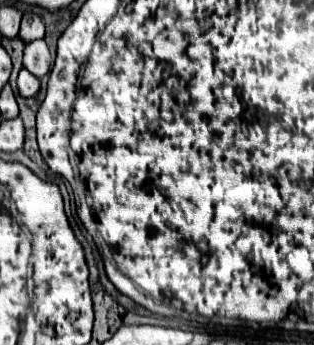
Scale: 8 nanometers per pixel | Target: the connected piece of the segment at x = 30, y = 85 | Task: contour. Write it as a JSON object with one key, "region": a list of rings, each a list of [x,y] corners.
{"region":[[[21,69],[19,77],[17,77],[17,87],[23,97],[35,97],[39,91],[39,79],[33,73],[29,73],[27,69]]]}

